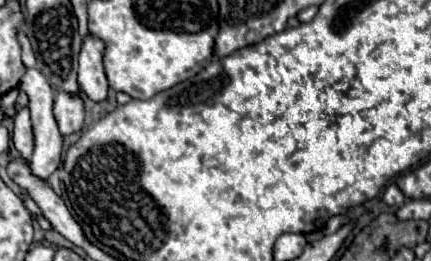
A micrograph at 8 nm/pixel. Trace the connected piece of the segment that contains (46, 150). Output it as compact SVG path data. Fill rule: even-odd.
M28 68L26 74L20 80L20 88L28 94L30 98L30 116L32 116L32 132L34 132L34 152L30 158L30 170L36 178L40 180L48 180L50 174L60 166L60 154L62 154L62 134L56 126L54 114L52 114L52 102L54 102L54 92L48 84L48 80L42 76L40 70L36 68Z

